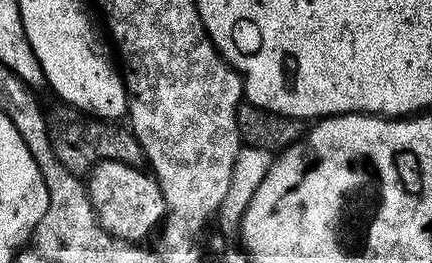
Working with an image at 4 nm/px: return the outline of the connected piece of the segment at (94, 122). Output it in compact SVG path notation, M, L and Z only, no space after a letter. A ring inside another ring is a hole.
M72 107L49 109L47 122L51 147L55 151L55 159L67 167L75 176L84 178L86 174L103 160L117 160L119 163L140 166L145 161L145 153L132 128L120 129L120 124L109 119L102 119Z

